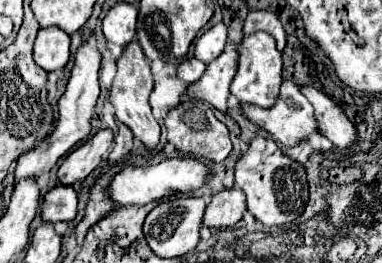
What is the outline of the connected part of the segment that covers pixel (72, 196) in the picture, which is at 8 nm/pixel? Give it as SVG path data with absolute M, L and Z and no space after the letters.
M58 183L52 187L42 201L42 219L50 223L58 221L72 221L78 211L78 195L74 187L64 187Z

